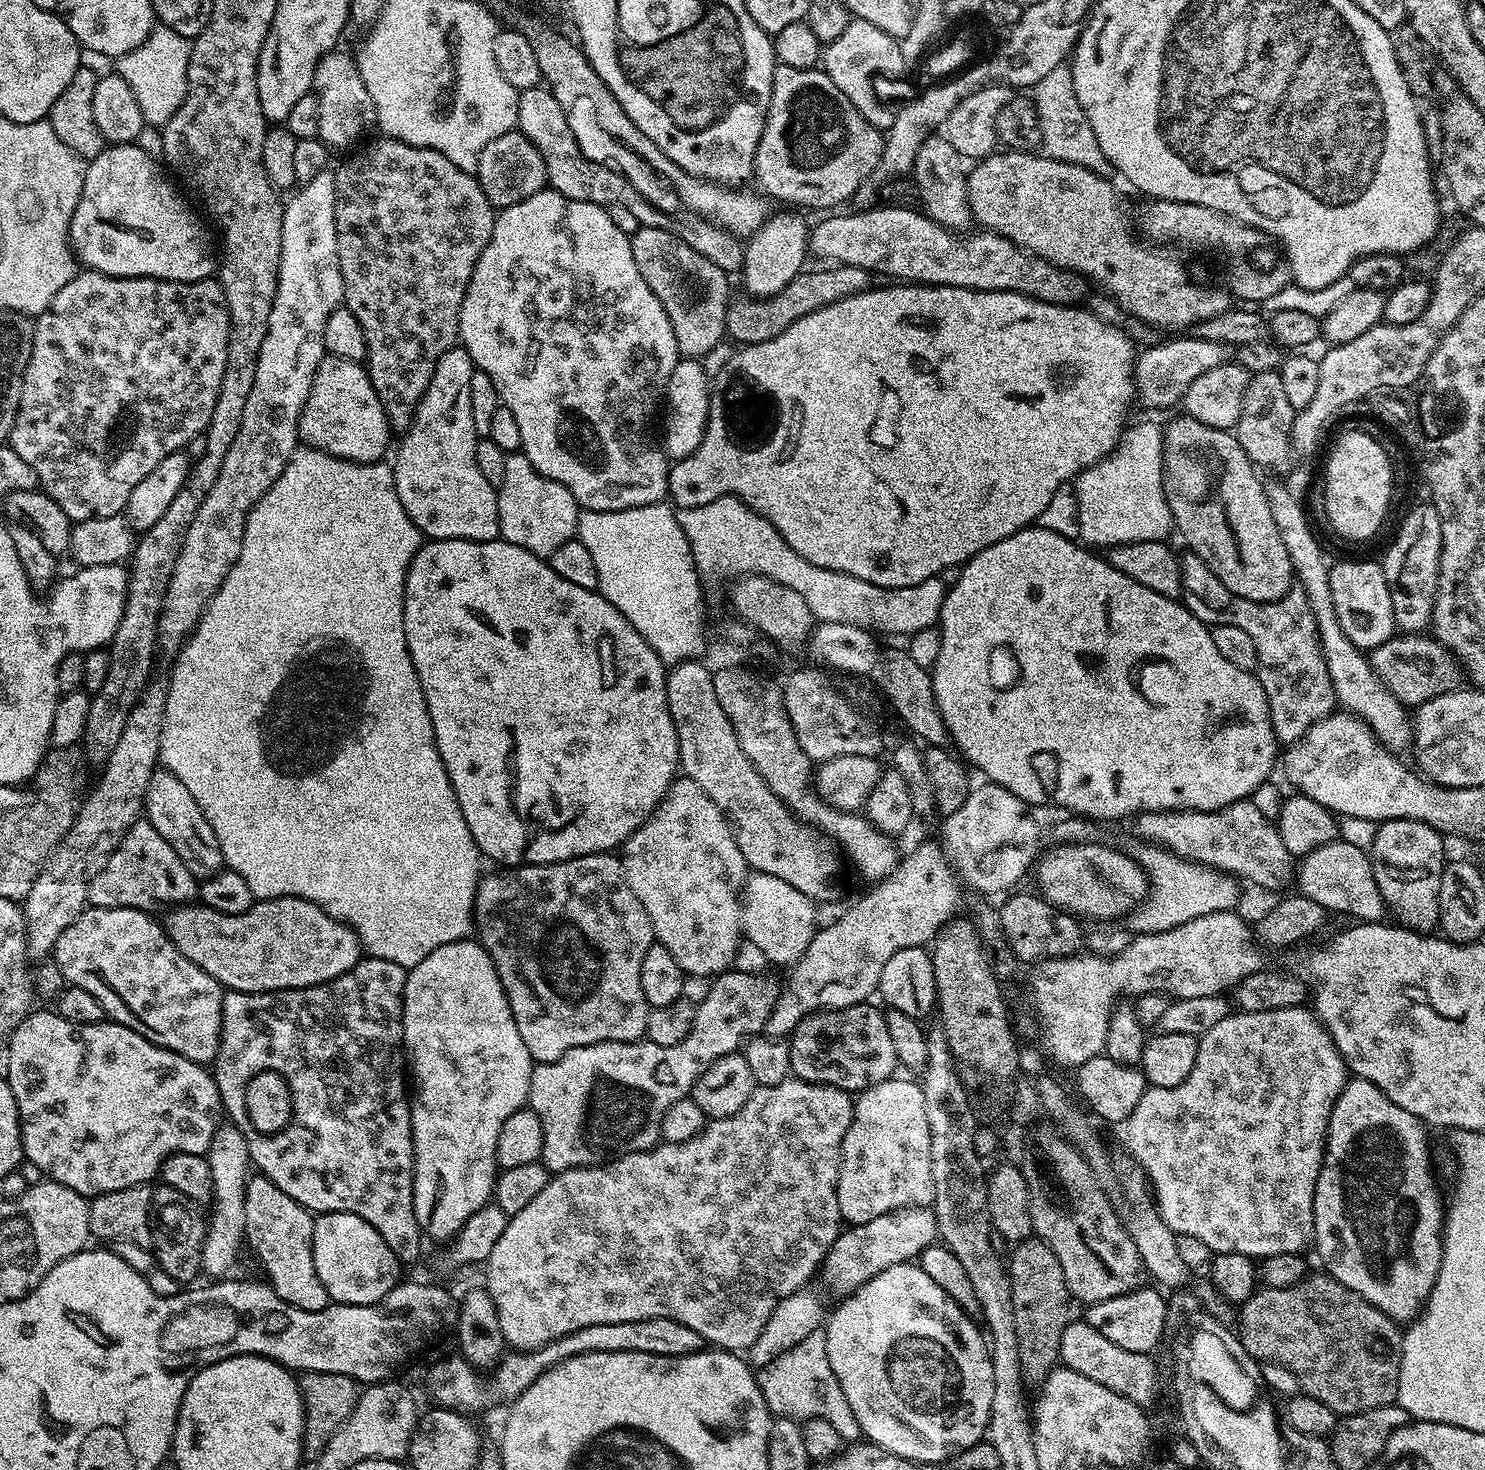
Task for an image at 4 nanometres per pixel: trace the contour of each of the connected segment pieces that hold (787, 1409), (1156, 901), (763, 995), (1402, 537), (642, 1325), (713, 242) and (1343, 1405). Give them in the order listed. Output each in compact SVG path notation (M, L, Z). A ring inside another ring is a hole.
M823 1327L802 1338L798 1346L790 1346L786 1354L774 1358L774 1362L765 1368L759 1369L758 1379L762 1398L773 1417L788 1416L797 1422L825 1420L834 1426L834 1430L838 1430L841 1441L856 1442L861 1439L858 1418L854 1418L854 1410L850 1410L850 1402L846 1402L846 1394L842 1394L842 1386L838 1386L838 1378L834 1378L834 1370L830 1367Z
M1141 843L1139 847L1134 852L1134 859L1148 875L1148 899L1127 917L1126 923L1133 928L1133 933L1165 932L1174 926L1182 926L1182 922L1206 914L1223 914L1237 907L1241 887L1237 877L1216 868L1207 868L1205 864L1195 864L1193 860L1183 860L1154 844Z
M729 970L715 977L709 984L712 985L709 986L708 993L696 1004L696 1017L690 1034L686 1034L686 1038L682 1038L682 1042L674 1042L674 1046L662 1046L660 1048L647 1038L631 1040L630 1042L598 1042L590 1046L572 1048L566 1054L562 1054L562 1058L558 1058L554 1062L536 1064L533 1067L527 1107L531 1108L534 1114L538 1114L538 1118L542 1122L542 1154L540 1160L549 1173L565 1172L571 1168L594 1168L598 1164L605 1163L609 1158L625 1156L627 1152L648 1152L651 1148L655 1148L657 1144L661 1143L660 1127L666 1110L670 1110L670 1106L674 1106L674 1102L685 1099L691 1093L700 1075L715 1060L731 1052L740 1052L750 1038L764 1032L764 1023L770 1018L781 990L781 985L778 980L776 984L772 974L753 974L751 972Z
M1430 502L1414 505L1405 514L1382 559L1386 586L1390 586L1390 606L1394 606L1394 622L1401 633L1420 634L1431 625L1441 554L1442 522L1438 522L1438 510Z
M642 1318L638 1322L610 1322L598 1326L586 1326L550 1342L546 1346L534 1349L533 1352L512 1350L496 1365L492 1376L481 1374L466 1362L459 1354L440 1360L428 1372L428 1392L435 1403L442 1408L459 1410L464 1414L476 1412L479 1408L488 1408L495 1400L511 1402L523 1394L543 1372L550 1370L555 1364L591 1352L641 1352L642 1354L658 1354L659 1356L685 1356L701 1351L705 1340L698 1330L690 1330L690 1326L682 1326L682 1322L674 1322L670 1318Z
M547 86L526 88L520 92L518 98L518 118L516 128L542 154L546 162L546 174L551 191L561 192L566 198L574 198L578 202L590 202L607 206L618 204L626 206L626 210L634 213L634 218L642 226L654 226L662 230L670 230L686 246L698 250L714 266L718 266L725 274L739 273L744 266L744 244L737 237L733 236L727 228L720 227L711 219L699 214L683 214L684 216L672 217L670 213L655 208L626 177L596 160L591 160L586 153L580 149L576 136L572 133L572 124L569 113L558 106L558 98L554 98L552 89Z
M1305 1275L1289 1288L1261 1287L1249 1300L1239 1305L1240 1328L1238 1335L1242 1346L1256 1361L1281 1364L1294 1378L1298 1378L1303 1395L1330 1406L1337 1417L1362 1414L1378 1406L1396 1403L1398 1374L1402 1362L1402 1332L1397 1321L1391 1320L1366 1298L1354 1294L1333 1276Z

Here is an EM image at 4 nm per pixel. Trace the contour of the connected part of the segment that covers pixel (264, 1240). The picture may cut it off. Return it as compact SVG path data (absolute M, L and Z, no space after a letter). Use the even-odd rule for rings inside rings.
M256 1174L246 1186L246 1222L244 1223L244 1239L247 1247L252 1247L254 1255L260 1259L264 1267L267 1283L290 1306L298 1306L298 1310L322 1310L330 1302L326 1286L322 1286L322 1278L318 1278L318 1270L314 1266L314 1216L303 1208L290 1194L282 1194L274 1182Z

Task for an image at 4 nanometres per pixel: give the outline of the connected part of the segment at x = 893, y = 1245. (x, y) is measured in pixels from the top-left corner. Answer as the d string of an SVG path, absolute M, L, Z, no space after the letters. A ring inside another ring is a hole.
M931 1207L899 1208L890 1214L882 1214L878 1218L870 1218L870 1222L862 1222L861 1224L845 1227L824 1259L822 1265L824 1284L836 1295L836 1298L843 1298L850 1295L851 1292L857 1292L862 1285L870 1282L870 1278L882 1274L882 1270L890 1270L890 1266L898 1266L899 1264L915 1261L923 1248L929 1248L931 1244L937 1243L937 1240L936 1214Z

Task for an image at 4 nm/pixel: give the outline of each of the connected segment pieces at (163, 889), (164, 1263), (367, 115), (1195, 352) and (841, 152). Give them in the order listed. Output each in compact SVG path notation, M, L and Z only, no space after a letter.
M137 818L132 823L103 868L88 883L88 904L93 908L163 909L195 901L197 896L197 877L186 870L182 858L178 858L173 847L145 818Z
M161 1183L152 1188L152 1246L155 1253L155 1263L159 1271L170 1274L181 1286L193 1283L196 1275L201 1275L202 1250L204 1249L204 1233L206 1231L206 1220L193 1210L193 1202L186 1198L178 1190L174 1190L169 1184Z
M341 50L328 52L315 68L313 91L318 98L318 138L329 151L351 149L352 145L375 123L376 107L370 92L366 90L364 79L355 59Z
M1180 334L1177 340L1156 344L1148 348L1134 362L1134 392L1148 408L1172 408L1181 403L1191 384L1206 370L1214 370L1229 359L1229 345L1218 341L1203 340L1193 334Z
M777 63L770 106L756 151L754 180L761 184L759 187L773 201L785 200L788 206L802 204L806 208L832 210L835 204L843 200L851 201L880 167L885 139L885 133L872 126L857 110L854 102L850 102L850 98L846 98L846 94L842 94L842 90L838 90L838 86L834 86L834 82L819 67L795 68Z

